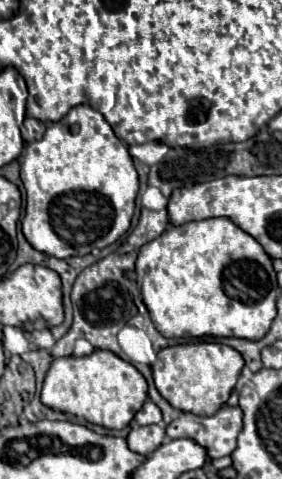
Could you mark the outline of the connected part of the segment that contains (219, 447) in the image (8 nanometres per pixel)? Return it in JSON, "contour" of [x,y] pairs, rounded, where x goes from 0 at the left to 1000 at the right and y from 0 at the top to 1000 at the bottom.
{"contour":[[[794,846],[752,871],[709,871],[688,862],[645,862],[589,891],[596,916],[681,916],[723,933],[745,958],[780,958],[837,937],[837,912],[858,900],[851,850]]]}

